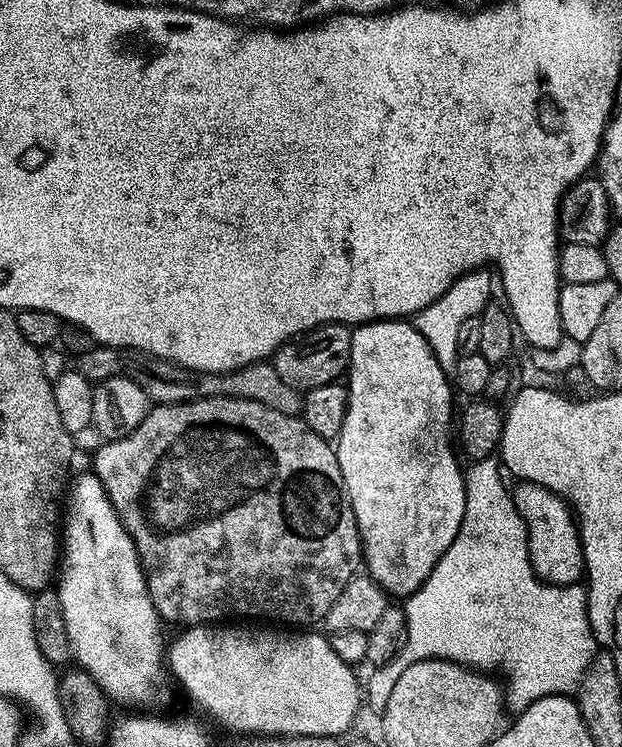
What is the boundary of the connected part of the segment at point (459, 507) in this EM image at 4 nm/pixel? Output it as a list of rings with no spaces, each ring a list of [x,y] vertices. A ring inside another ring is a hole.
[[[393,318],[390,320],[370,320],[366,324],[357,324],[352,328],[352,345],[350,346],[350,358],[348,359],[348,370],[346,373],[346,387],[348,389],[348,405],[346,414],[342,418],[340,434],[334,441],[338,466],[344,483],[344,494],[352,503],[352,513],[356,519],[356,525],[360,531],[360,542],[362,545],[362,564],[367,575],[372,581],[387,592],[389,597],[407,598],[417,592],[426,582],[426,578],[434,570],[434,566],[442,558],[444,551],[454,542],[458,530],[464,521],[466,510],[466,490],[464,488],[464,472],[456,461],[456,452],[452,449],[452,436],[448,431],[452,428],[452,396],[454,388],[450,383],[449,373],[434,358],[434,350],[418,334],[415,323],[404,318]]]

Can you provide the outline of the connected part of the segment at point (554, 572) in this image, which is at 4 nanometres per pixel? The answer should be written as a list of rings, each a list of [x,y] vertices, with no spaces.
[[[520,482],[515,486],[517,488],[514,488],[512,492],[512,500],[516,503],[518,514],[524,519],[528,527],[528,557],[536,575],[545,584],[577,583],[585,575],[584,547],[580,544],[580,529],[577,517],[568,501],[563,496],[559,496],[557,492],[551,492],[549,488],[541,484]]]

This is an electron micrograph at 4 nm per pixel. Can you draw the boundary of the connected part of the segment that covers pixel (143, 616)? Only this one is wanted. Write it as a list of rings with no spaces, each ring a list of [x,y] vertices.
[[[94,474],[87,475],[78,477],[76,485],[74,485],[74,480],[70,488],[70,495],[66,500],[66,515],[62,520],[62,563],[58,568],[59,579],[64,579],[61,584],[58,584],[58,591],[60,593],[60,601],[62,602],[62,614],[66,614],[66,634],[70,634],[72,655],[75,663],[79,667],[85,668],[90,674],[90,678],[94,678],[94,682],[98,682],[98,686],[108,696],[109,701],[116,703],[117,700],[120,704],[129,704],[132,707],[129,709],[132,710],[164,710],[160,708],[166,707],[171,702],[174,681],[166,667],[165,641],[160,641],[162,621],[148,597],[148,587],[144,581],[144,572],[140,569],[140,559],[136,554],[136,547],[130,538],[130,534],[124,528],[124,523],[122,523],[119,516],[116,515],[106,490],[100,484],[100,479]]]

